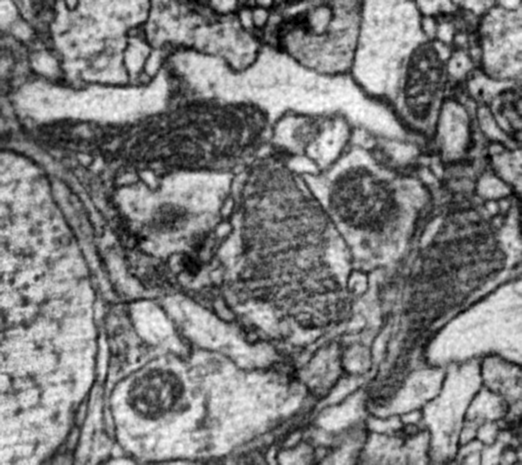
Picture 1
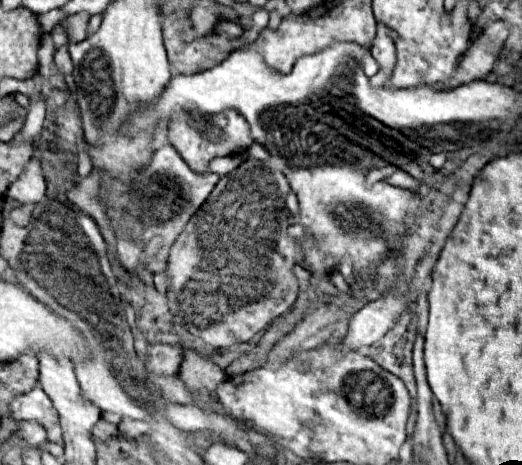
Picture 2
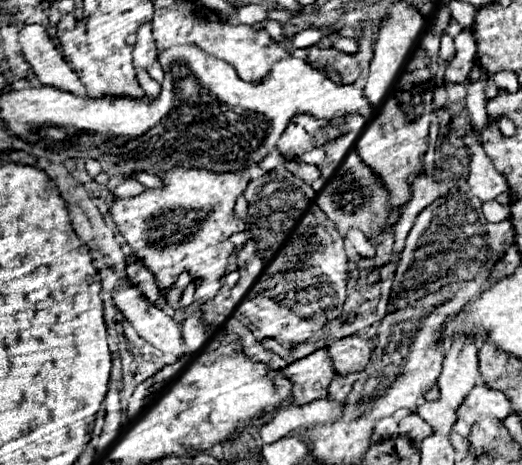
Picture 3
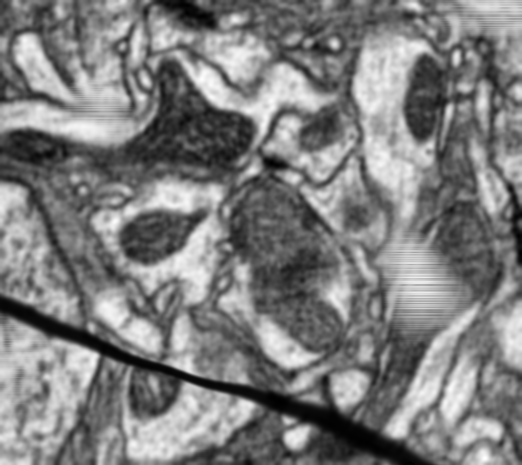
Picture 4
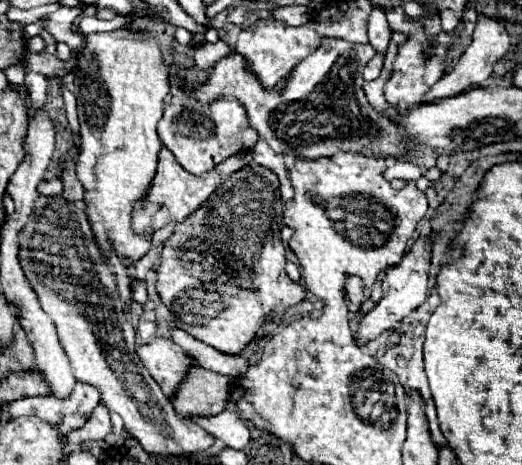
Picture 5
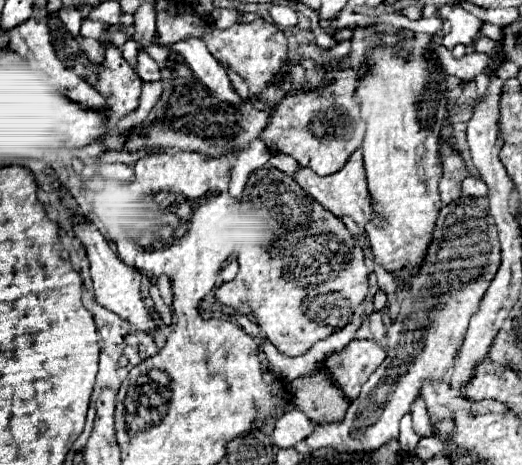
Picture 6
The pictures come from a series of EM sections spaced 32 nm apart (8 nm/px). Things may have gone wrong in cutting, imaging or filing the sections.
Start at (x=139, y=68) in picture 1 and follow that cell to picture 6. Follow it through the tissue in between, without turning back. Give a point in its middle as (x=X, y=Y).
(x=145, y=18)

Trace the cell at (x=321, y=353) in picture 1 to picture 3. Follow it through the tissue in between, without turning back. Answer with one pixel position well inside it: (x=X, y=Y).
(x=312, y=375)

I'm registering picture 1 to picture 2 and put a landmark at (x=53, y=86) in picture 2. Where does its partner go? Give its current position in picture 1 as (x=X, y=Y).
(x=468, y=86)

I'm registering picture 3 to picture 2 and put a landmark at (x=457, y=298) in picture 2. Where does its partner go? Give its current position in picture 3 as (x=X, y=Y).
(x=76, y=306)

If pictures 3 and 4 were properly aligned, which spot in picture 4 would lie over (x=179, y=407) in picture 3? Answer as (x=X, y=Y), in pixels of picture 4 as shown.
(x=198, y=406)

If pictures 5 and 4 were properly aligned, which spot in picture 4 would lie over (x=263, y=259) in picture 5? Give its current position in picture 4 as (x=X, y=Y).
(x=253, y=272)

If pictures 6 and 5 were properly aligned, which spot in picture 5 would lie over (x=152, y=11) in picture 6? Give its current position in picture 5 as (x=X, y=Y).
(x=369, y=11)

